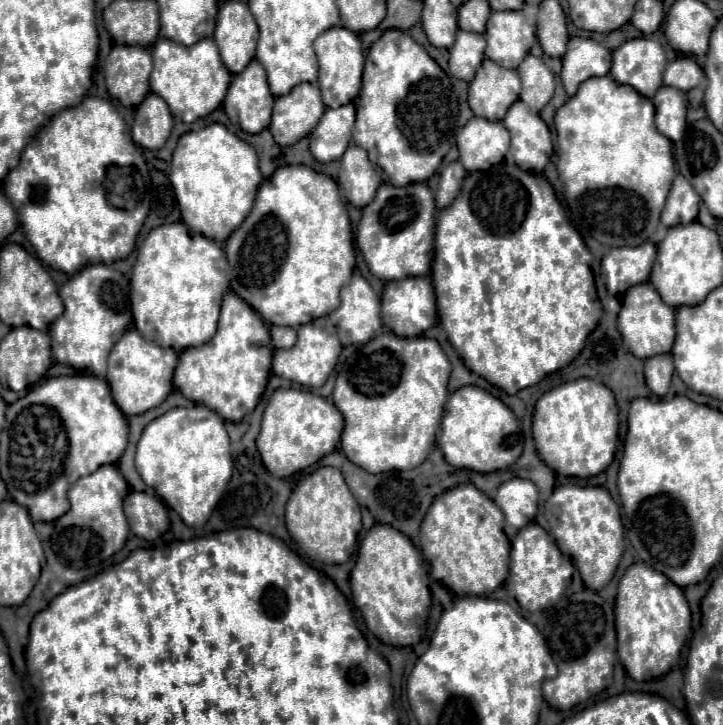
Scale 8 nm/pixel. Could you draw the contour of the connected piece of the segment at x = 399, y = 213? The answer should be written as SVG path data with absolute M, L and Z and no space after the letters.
M425 182L397 188L381 184L373 202L363 208L355 240L369 270L383 282L401 280L405 276L427 276L433 256L435 232L435 200Z

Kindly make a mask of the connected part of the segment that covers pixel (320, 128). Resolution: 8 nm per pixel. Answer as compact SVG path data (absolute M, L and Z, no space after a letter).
M345 104L341 108L327 108L315 130L309 134L311 154L319 162L333 162L343 156L351 144L351 132L355 126L355 106Z

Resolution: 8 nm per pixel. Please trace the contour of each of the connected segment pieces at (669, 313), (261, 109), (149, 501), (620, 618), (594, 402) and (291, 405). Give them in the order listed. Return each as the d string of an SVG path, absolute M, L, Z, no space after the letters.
M649 282L637 284L625 294L625 300L619 312L619 332L623 336L625 346L637 358L645 360L649 356L671 352L673 340L675 340L675 310L661 300L657 290Z
M253 60L243 72L233 76L223 108L233 126L257 134L269 126L273 102L265 68Z
M131 492L127 494L123 506L131 532L143 540L155 540L169 528L167 506L157 496Z
M631 564L625 570L615 598L615 630L617 654L631 678L651 680L667 674L679 658L690 626L691 614L682 588L647 564Z
M591 378L563 382L537 400L533 414L533 440L535 432L535 446L541 460L559 476L597 476L613 462L617 448L619 412L615 396L605 384Z
M279 388L273 392L261 420L261 432L257 436L257 450L265 468L277 476L285 478L295 472L301 472L315 464L325 454L333 452L339 446L343 428L343 416L337 412L337 406L309 390L285 390Z

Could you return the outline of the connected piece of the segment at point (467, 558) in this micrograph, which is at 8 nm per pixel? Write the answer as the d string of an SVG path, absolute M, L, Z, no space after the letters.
M463 484L449 488L445 494L437 496L421 522L421 550L427 562L431 564L431 578L441 582L455 594L473 594L485 596L497 590L509 574L509 553L511 541L519 530L505 522L497 504L483 496L473 484Z

